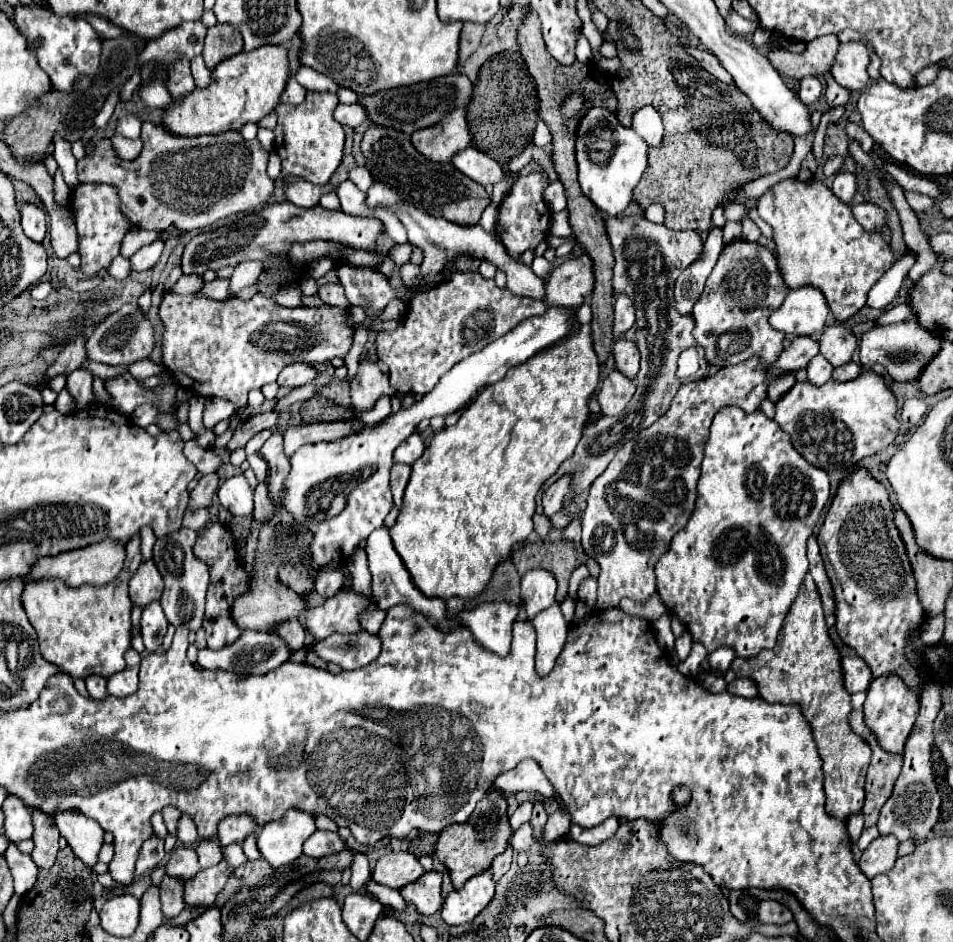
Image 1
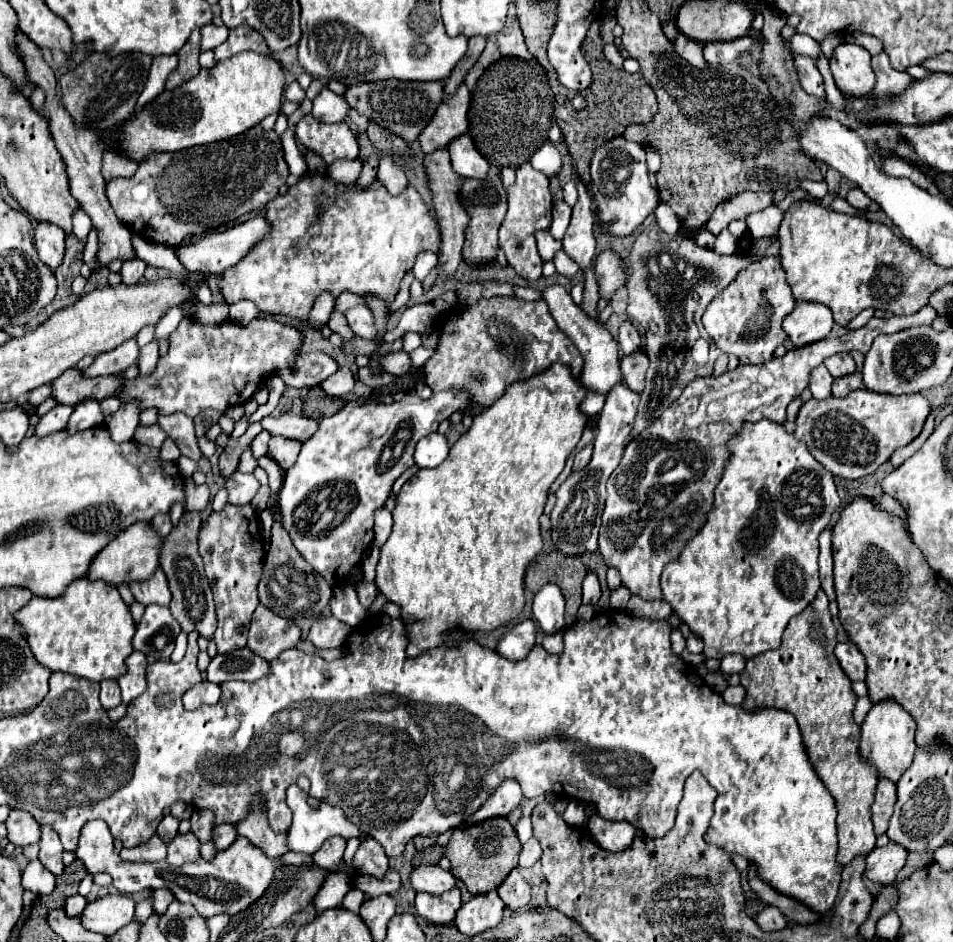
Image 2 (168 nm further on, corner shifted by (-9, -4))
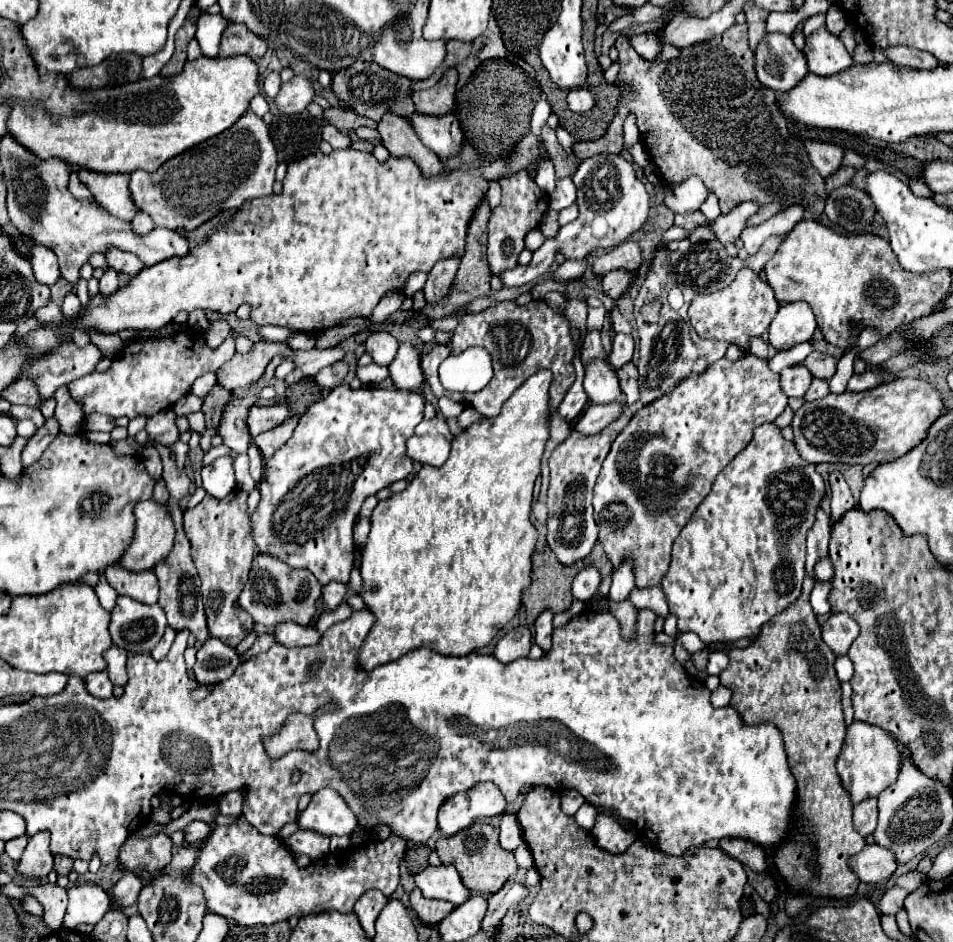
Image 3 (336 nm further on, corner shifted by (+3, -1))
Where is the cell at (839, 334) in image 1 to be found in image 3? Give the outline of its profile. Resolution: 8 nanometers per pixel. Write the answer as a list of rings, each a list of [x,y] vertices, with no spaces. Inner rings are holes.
[[[814,350],[814,352],[804,360],[804,364],[806,364],[808,370],[812,372],[812,376],[816,376],[816,378],[826,378],[826,380],[830,380],[830,378],[834,376],[834,372],[836,372],[836,360],[834,360],[832,356],[828,356],[828,354],[818,352],[818,350]]]

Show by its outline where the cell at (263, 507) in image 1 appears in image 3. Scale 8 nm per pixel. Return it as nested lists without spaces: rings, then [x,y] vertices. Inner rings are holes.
[[[256,554],[248,582],[240,594],[240,606],[254,618],[256,624],[276,626],[280,622],[292,620],[296,624],[310,624],[316,616],[316,600],[322,596],[322,586],[308,570],[294,570],[282,560],[266,554]],[[298,596],[298,602],[296,602]]]

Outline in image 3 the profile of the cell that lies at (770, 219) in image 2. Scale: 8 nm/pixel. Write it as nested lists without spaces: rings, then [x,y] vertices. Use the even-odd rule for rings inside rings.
[[[692,176],[678,186],[666,186],[664,204],[678,214],[694,212],[694,210],[700,210],[700,206],[704,204],[702,200],[706,200],[708,194],[710,190],[702,184],[702,180],[698,176]]]

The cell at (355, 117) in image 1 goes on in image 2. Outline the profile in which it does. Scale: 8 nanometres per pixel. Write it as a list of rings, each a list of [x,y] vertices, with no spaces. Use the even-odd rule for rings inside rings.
[[[324,87],[314,97],[314,107],[312,107],[310,115],[314,115],[314,119],[324,121],[324,123],[340,123],[340,121],[344,121],[348,111],[350,111],[348,103]]]

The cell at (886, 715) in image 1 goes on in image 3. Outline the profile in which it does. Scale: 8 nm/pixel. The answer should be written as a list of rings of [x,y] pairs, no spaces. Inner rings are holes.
[[[854,720],[848,726],[846,740],[844,740],[842,752],[838,756],[836,768],[838,768],[842,782],[846,784],[846,790],[850,792],[854,804],[858,804],[860,800],[866,800],[870,796],[878,796],[884,788],[894,784],[898,778],[900,750],[896,746],[896,738],[880,726]]]

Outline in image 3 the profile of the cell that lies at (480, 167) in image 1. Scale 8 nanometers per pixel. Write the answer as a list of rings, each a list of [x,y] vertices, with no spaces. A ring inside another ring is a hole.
[[[414,114],[410,120],[416,132],[420,132],[422,144],[434,150],[442,160],[456,158],[462,152],[464,136],[460,132],[460,124],[454,114],[430,116],[430,118]]]

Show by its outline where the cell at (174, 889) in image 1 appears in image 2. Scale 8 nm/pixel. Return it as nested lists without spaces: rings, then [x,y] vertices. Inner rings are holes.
[[[154,889],[154,891],[152,891],[152,897],[154,897],[154,911],[156,911],[156,913],[166,911],[166,907],[174,901],[172,893],[170,893],[170,891],[164,891],[164,889]]]

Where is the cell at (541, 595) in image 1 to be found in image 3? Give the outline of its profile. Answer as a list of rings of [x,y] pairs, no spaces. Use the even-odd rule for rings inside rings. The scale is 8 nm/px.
[[[544,610],[534,622],[534,642],[544,650],[548,650],[552,646],[552,642],[550,642],[550,638],[552,638],[552,616],[554,614],[550,610]]]

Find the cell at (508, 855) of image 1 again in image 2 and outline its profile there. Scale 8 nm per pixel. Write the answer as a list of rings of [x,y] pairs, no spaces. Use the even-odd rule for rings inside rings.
[[[514,869],[496,891],[498,891],[500,899],[506,903],[506,907],[514,911],[514,909],[520,909],[530,903],[532,885],[520,875],[518,869]]]

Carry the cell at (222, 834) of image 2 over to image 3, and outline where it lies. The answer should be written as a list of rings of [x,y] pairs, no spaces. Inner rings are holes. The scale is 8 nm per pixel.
[[[194,820],[184,828],[188,844],[198,844],[198,842],[206,840],[210,832],[212,832],[212,826],[208,822],[202,822],[202,820]]]

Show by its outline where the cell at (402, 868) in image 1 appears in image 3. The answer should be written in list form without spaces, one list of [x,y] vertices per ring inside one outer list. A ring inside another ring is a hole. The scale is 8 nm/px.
[[[426,866],[416,876],[416,888],[422,890],[426,898],[448,900],[454,906],[468,900],[470,890],[462,884],[454,866]]]

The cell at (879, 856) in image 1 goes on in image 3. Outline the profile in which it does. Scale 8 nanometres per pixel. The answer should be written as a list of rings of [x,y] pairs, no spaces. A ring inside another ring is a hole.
[[[878,844],[864,846],[860,854],[848,860],[848,864],[852,872],[860,878],[860,882],[868,882],[868,884],[886,882],[896,870],[894,854],[888,848],[878,846]]]

